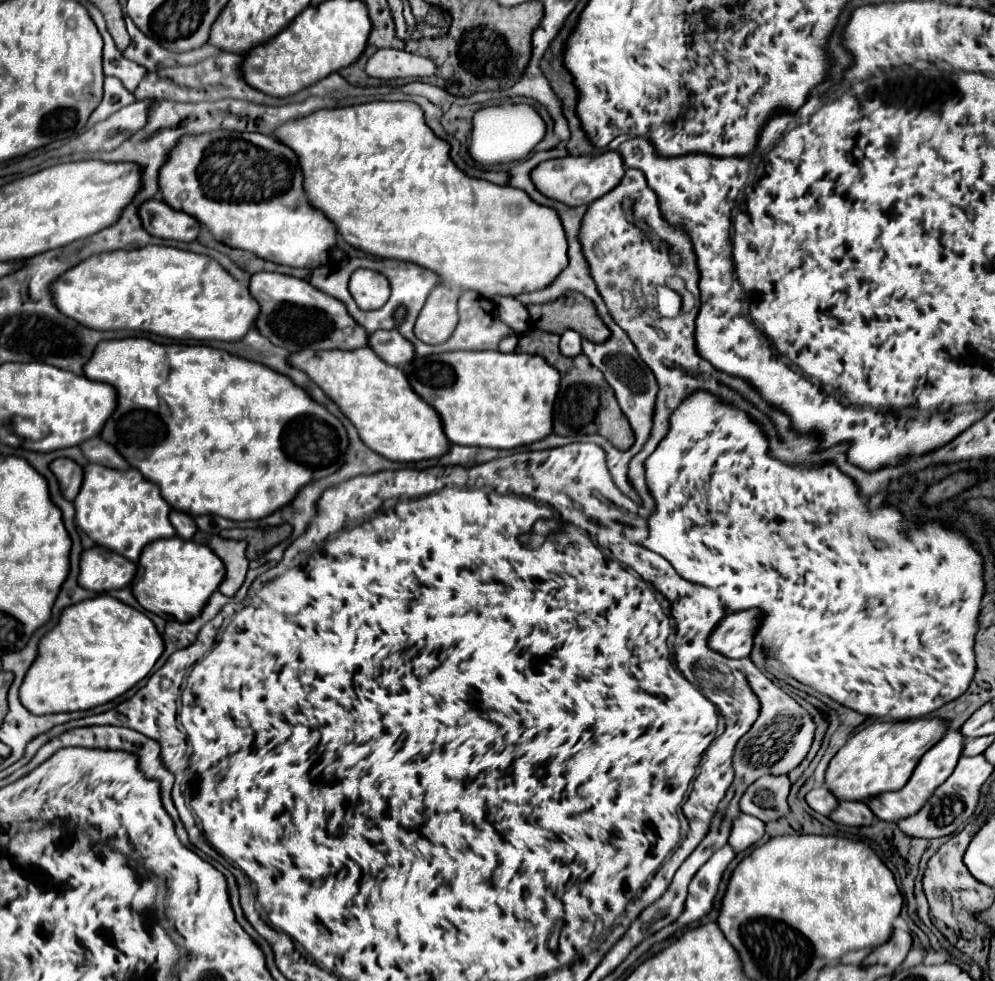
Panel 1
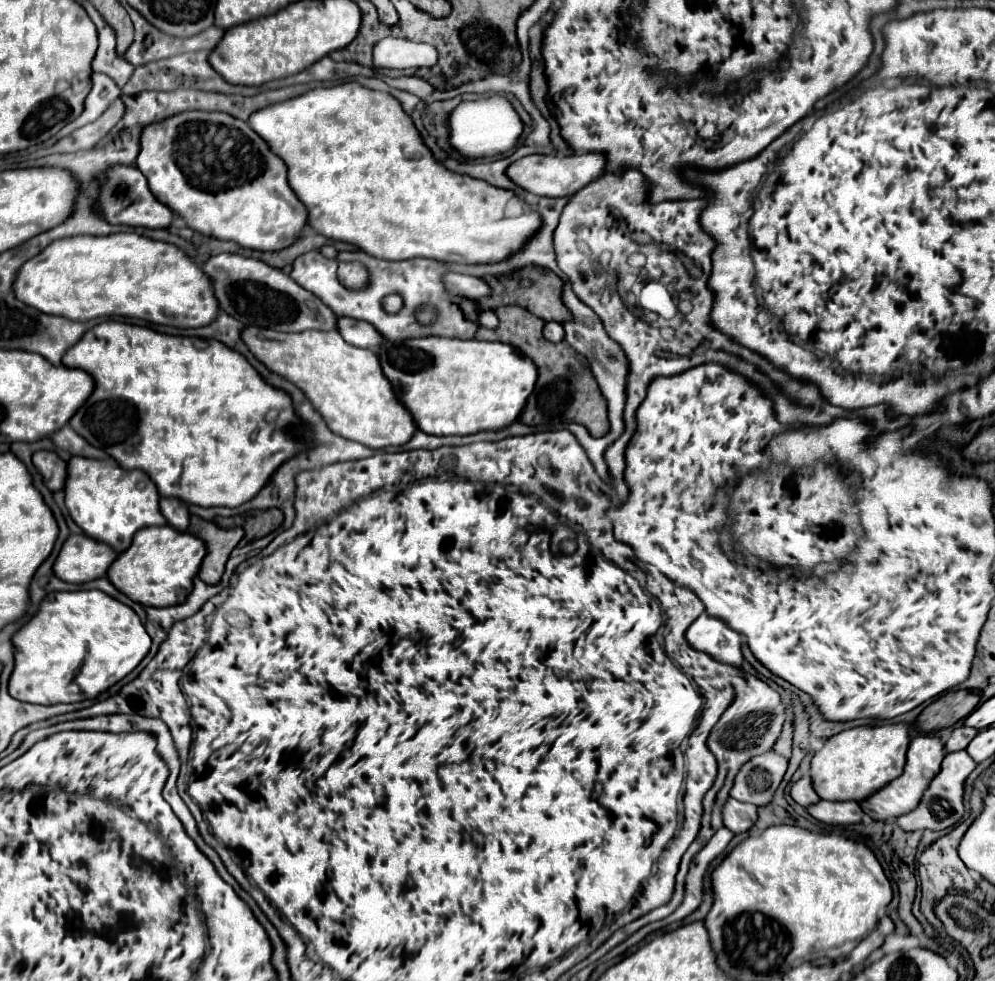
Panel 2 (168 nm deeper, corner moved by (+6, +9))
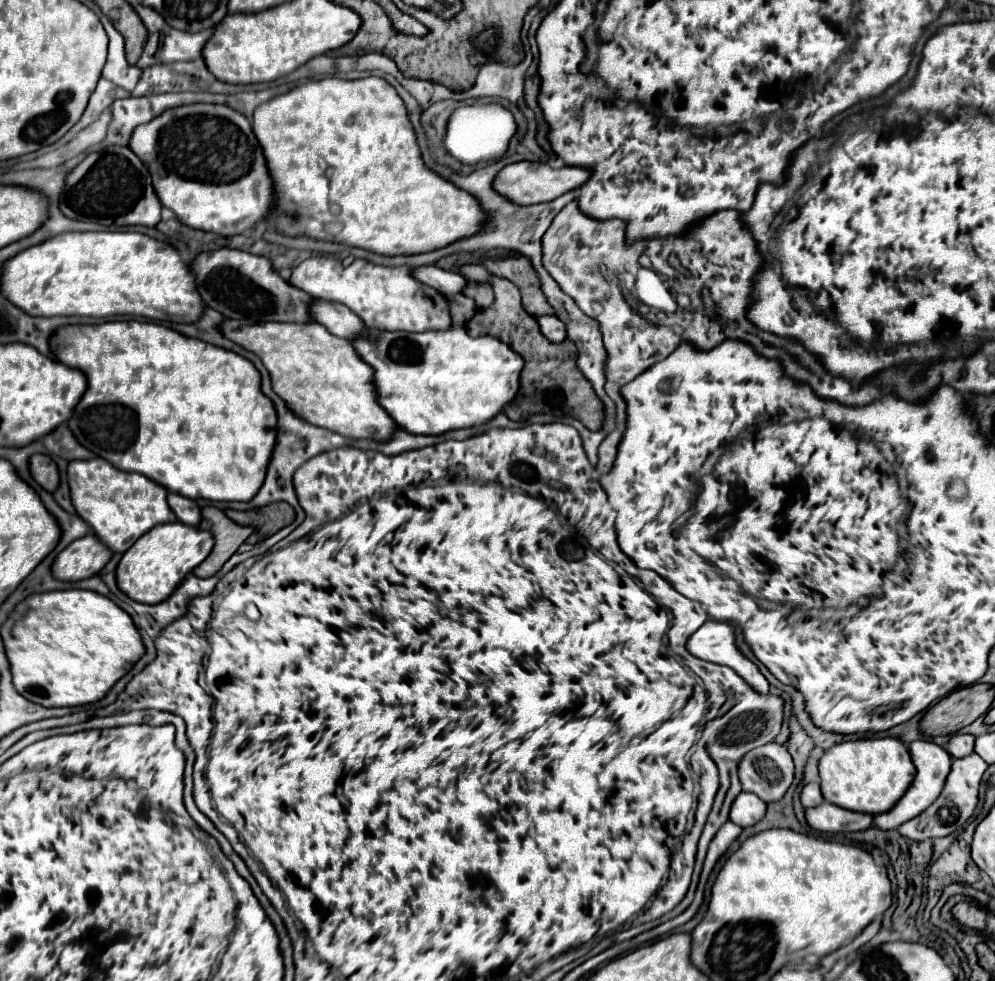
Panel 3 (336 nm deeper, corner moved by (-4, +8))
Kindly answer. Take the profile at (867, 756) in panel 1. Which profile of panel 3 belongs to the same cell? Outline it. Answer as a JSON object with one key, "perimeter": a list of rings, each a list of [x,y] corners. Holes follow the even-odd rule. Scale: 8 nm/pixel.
{"perimeter":[[[885,736],[885,738],[861,738],[847,740],[825,750],[819,760],[821,792],[827,802],[855,810],[855,812],[873,812],[881,814],[895,806],[895,802],[909,788],[915,766],[905,742]]]}

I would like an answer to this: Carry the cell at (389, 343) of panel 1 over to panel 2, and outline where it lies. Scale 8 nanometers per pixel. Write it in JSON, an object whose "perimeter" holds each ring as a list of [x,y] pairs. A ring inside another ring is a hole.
{"perimeter":[[[337,317],[339,319],[339,335],[355,345],[355,347],[363,347],[363,349],[371,349],[375,351],[383,337],[375,331],[375,327],[371,327],[371,323],[367,321],[359,321],[359,319],[351,319],[351,317]]]}

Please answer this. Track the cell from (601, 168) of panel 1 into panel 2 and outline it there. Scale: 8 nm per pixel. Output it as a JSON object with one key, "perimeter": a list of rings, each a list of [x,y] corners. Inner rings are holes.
{"perimeter":[[[573,153],[565,157],[557,155],[529,155],[507,167],[507,177],[525,191],[541,197],[571,197],[575,191],[595,181],[605,171],[605,157],[601,153]]]}

